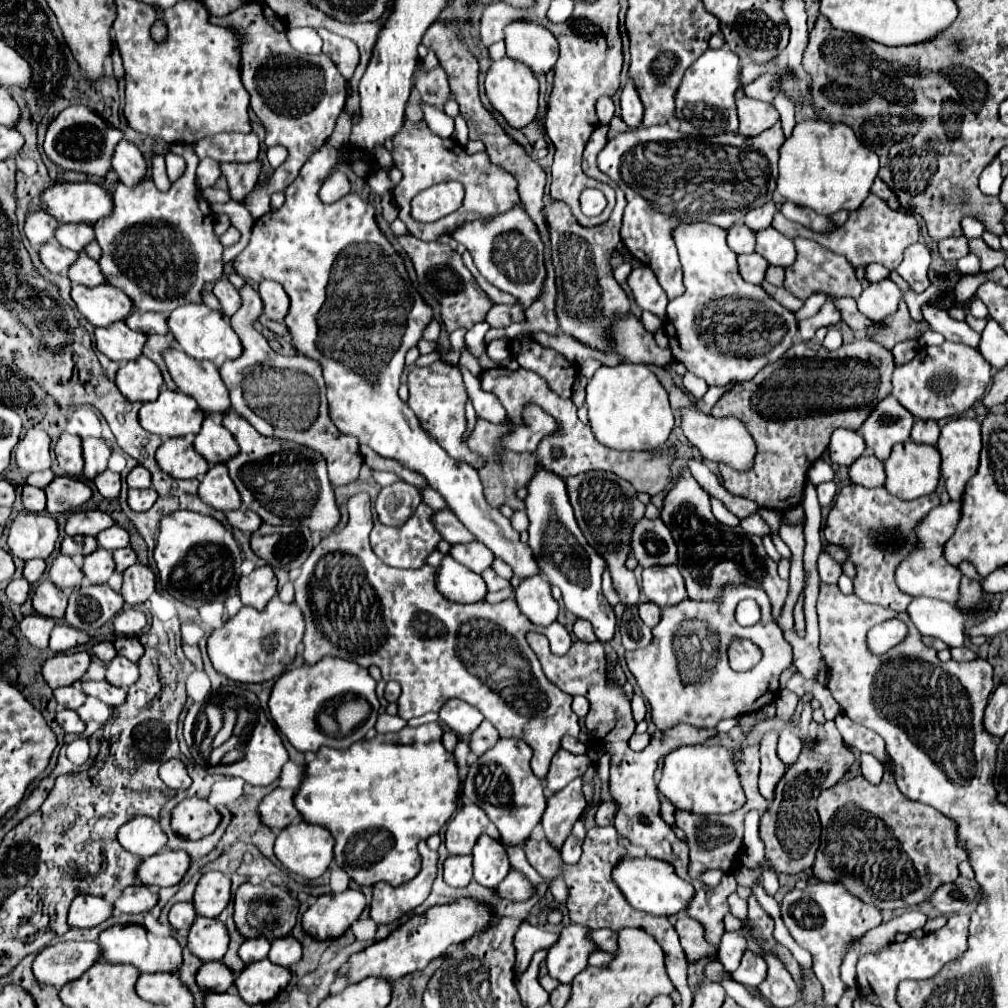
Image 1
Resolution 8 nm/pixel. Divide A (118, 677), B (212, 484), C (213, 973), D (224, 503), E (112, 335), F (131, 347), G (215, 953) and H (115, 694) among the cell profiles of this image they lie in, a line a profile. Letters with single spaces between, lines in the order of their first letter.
A
B D
C
E F
G
H

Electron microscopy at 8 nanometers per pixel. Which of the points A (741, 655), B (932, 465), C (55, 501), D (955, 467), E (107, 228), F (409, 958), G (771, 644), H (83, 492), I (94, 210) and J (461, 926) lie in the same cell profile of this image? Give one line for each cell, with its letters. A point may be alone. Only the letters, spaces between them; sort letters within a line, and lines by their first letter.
A
B
C H
D
E
F J
G
I

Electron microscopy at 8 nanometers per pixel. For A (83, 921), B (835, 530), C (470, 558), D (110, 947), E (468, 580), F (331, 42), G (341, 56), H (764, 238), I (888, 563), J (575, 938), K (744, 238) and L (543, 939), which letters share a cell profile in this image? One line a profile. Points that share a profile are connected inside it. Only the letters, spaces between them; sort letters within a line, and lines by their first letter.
A
B I
C
D
E
F G
H
J
K
L

